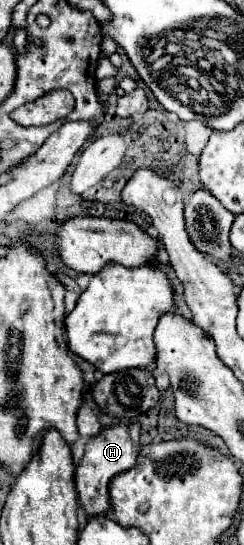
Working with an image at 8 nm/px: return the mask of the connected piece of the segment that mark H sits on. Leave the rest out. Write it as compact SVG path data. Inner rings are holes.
M129 422L129 424L119 424L113 428L107 428L99 432L99 436L89 438L85 446L85 456L81 464L75 468L75 488L79 494L79 504L85 510L85 516L107 516L111 502L109 502L109 482L127 470L135 466L135 460L139 456L141 444L139 444L139 424Z

